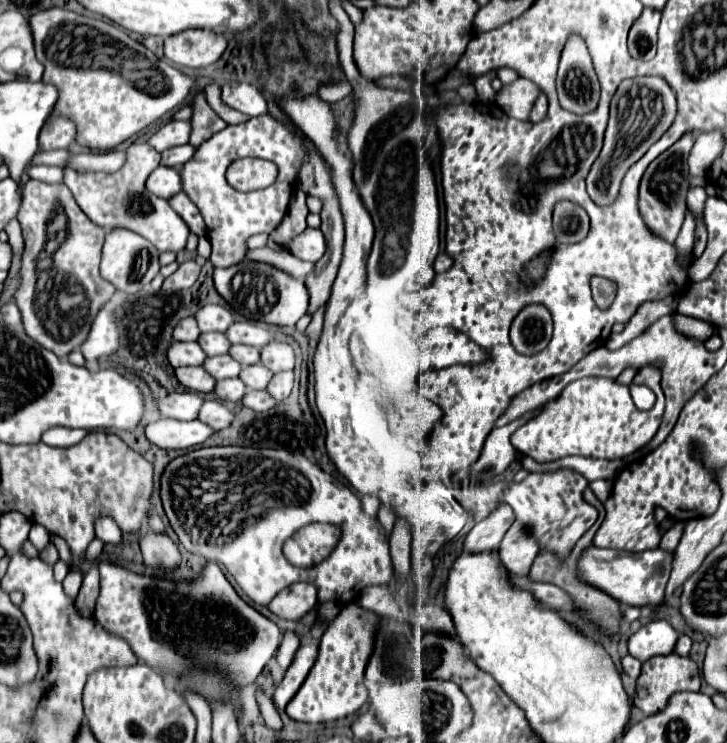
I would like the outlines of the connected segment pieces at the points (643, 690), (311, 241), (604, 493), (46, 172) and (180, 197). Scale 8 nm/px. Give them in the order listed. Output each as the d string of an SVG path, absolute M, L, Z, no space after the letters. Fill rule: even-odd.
M672 652L670 656L654 656L654 660L648 660L642 666L642 674L636 680L636 694L634 694L634 706L640 708L646 716L660 712L666 704L668 698L674 692L682 692L682 690L690 690L690 692L698 692L702 684L698 666L694 660L678 656L676 652Z
M308 227L305 235L298 235L293 238L290 245L290 252L306 262L318 262L322 254L326 252L324 246L324 235L320 229Z
M596 480L589 483L588 486L590 486L597 498L602 500L602 502L606 502L612 491L610 488L608 488L606 480Z
M33 166L26 169L31 179L60 184L64 180L64 168L60 166Z
M178 192L176 196L172 196L170 200L170 206L180 214L180 218L188 224L188 228L198 234L198 236L204 236L206 234L206 226L204 226L204 218L200 214L200 210L194 206L194 202L184 194L184 192Z

